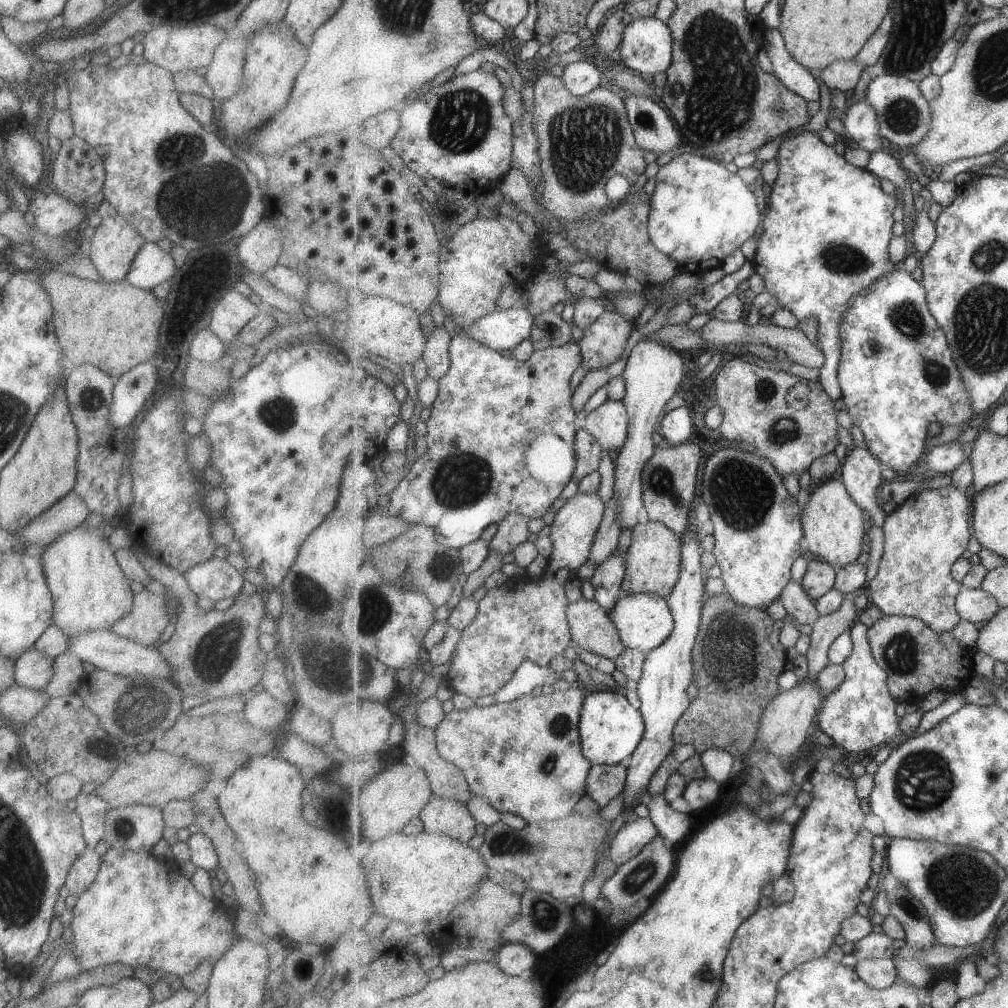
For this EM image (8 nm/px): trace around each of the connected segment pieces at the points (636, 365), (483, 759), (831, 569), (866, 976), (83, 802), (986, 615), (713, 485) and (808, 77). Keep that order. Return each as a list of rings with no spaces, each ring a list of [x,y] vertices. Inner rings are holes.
[[[647,337],[635,344],[628,356],[628,365],[623,374],[625,381],[624,403],[630,415],[630,437],[627,444],[619,451],[614,470],[614,493],[619,500],[619,514],[617,520],[623,530],[634,530],[637,524],[644,519],[643,510],[643,470],[650,458],[656,453],[653,432],[657,426],[657,418],[679,390],[681,380],[685,378],[683,358],[675,348],[663,346],[655,342],[652,337]]]
[[[574,685],[567,692],[553,690],[550,694],[525,695],[493,706],[453,709],[435,729],[439,754],[459,766],[465,772],[471,792],[486,798],[500,814],[515,812],[528,822],[567,818],[575,812],[579,800],[588,794],[589,772],[594,766],[583,752],[579,726],[586,695],[581,685]]]
[[[808,559],[803,588],[811,598],[818,600],[835,586],[835,574],[837,568],[831,562]]]
[[[894,958],[891,959],[869,959],[858,961],[855,966],[857,974],[876,989],[886,989],[895,984],[898,963]]]
[[[79,793],[75,798],[77,816],[81,818],[82,836],[86,848],[94,848],[103,838],[105,812],[109,810],[107,802],[97,794]]]
[[[964,587],[956,600],[956,608],[961,618],[983,626],[993,620],[999,612],[998,598],[989,594],[986,590]]]
[[[719,448],[711,460],[707,460],[700,500],[703,500],[714,524],[715,544],[713,551],[718,565],[723,570],[721,577],[725,591],[739,602],[750,608],[767,608],[773,600],[781,599],[783,590],[791,582],[791,568],[799,556],[806,557],[802,506],[798,498],[789,494],[783,476],[775,470],[771,460],[761,458],[757,452],[746,452],[735,448]]]
[[[769,30],[765,34],[766,53],[772,63],[774,74],[779,76],[791,90],[809,100],[821,100],[821,88],[811,70],[799,64],[787,48],[780,30]]]

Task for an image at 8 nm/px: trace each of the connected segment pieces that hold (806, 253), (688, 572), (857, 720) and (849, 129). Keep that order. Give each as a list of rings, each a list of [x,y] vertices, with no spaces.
[[[791,130],[781,142],[776,155],[779,171],[769,194],[768,214],[762,227],[759,248],[754,266],[766,282],[766,290],[775,294],[782,308],[790,310],[796,318],[816,318],[818,334],[816,345],[825,355],[819,382],[831,398],[842,399],[843,391],[837,368],[842,358],[841,324],[851,310],[855,298],[873,288],[877,280],[895,272],[900,264],[893,262],[889,254],[891,240],[895,236],[894,212],[899,204],[897,194],[891,196],[881,188],[879,177],[867,169],[849,164],[843,155],[838,155],[833,146],[823,142],[819,132]]]
[[[687,526],[687,532],[681,535],[683,540],[683,552],[681,552],[681,574],[675,584],[674,590],[668,596],[668,605],[670,606],[673,618],[675,618],[675,628],[673,634],[667,638],[661,646],[651,650],[646,656],[644,671],[641,680],[637,683],[637,694],[641,705],[639,707],[643,718],[645,719],[646,730],[641,744],[632,754],[632,761],[628,766],[629,776],[626,789],[623,792],[623,809],[627,814],[625,823],[637,818],[635,806],[645,802],[649,784],[653,776],[659,772],[661,764],[665,758],[673,752],[677,746],[673,736],[678,720],[686,713],[690,702],[687,688],[695,680],[694,650],[698,641],[700,624],[702,621],[702,610],[704,607],[703,596],[705,596],[705,577],[706,570],[702,565],[701,534],[699,527]]]
[[[858,620],[852,627],[853,654],[847,662],[842,664],[846,672],[845,682],[827,700],[824,700],[814,721],[819,729],[833,739],[834,743],[855,752],[875,748],[875,746],[895,744],[895,742],[901,742],[901,740],[904,743],[915,735],[919,736],[935,728],[937,724],[941,724],[943,720],[949,718],[967,704],[965,689],[954,691],[939,706],[927,711],[921,724],[919,724],[919,728],[913,734],[907,736],[901,730],[901,718],[896,713],[897,702],[890,693],[888,672],[882,666],[879,666],[879,663],[875,660],[869,630],[870,628],[867,628],[863,622]]]
[[[867,100],[857,101],[846,114],[845,134],[869,152],[883,151],[883,136],[879,118]]]

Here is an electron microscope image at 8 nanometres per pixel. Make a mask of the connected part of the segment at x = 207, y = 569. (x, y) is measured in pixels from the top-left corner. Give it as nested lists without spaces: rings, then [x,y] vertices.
[[[209,559],[191,566],[184,573],[185,582],[195,596],[217,601],[220,598],[235,597],[244,580],[244,571],[231,566],[223,559]]]

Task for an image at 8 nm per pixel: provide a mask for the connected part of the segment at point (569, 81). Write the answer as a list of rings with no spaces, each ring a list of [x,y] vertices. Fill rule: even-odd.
[[[578,61],[565,66],[562,78],[575,96],[585,96],[603,84],[606,72],[591,61]]]

